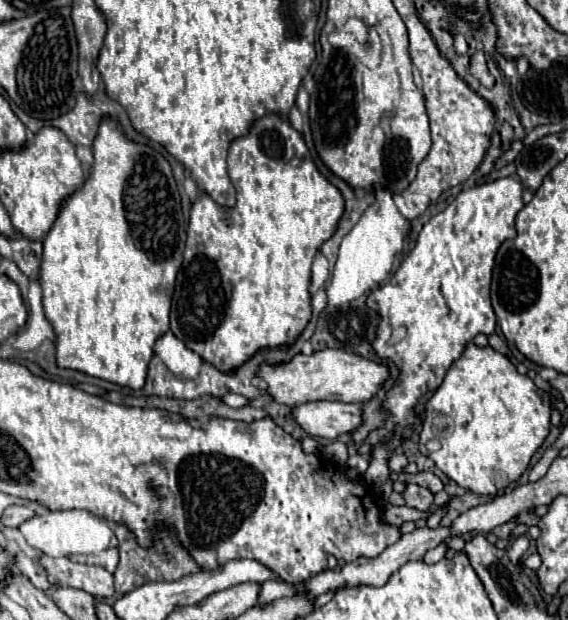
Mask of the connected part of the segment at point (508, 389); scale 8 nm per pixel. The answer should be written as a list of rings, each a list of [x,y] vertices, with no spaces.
[[[468,343],[462,357],[452,363],[442,385],[426,401],[426,415],[420,433],[420,451],[428,439],[440,441],[440,451],[426,453],[436,467],[460,487],[480,495],[498,495],[512,485],[528,467],[530,457],[538,451],[550,433],[550,395],[534,385],[528,375],[520,375],[516,367],[498,351]]]

